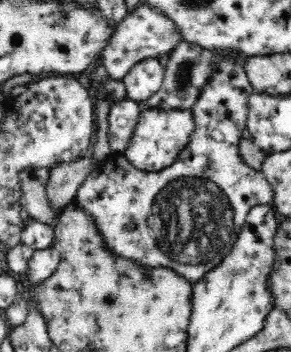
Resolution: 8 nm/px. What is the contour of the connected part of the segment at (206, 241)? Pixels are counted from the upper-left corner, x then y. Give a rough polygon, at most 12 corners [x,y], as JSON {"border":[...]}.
{"border":[[220,54],[158,172],[111,153],[72,204],[113,252],[194,284],[272,185],[240,157],[248,96]]}

